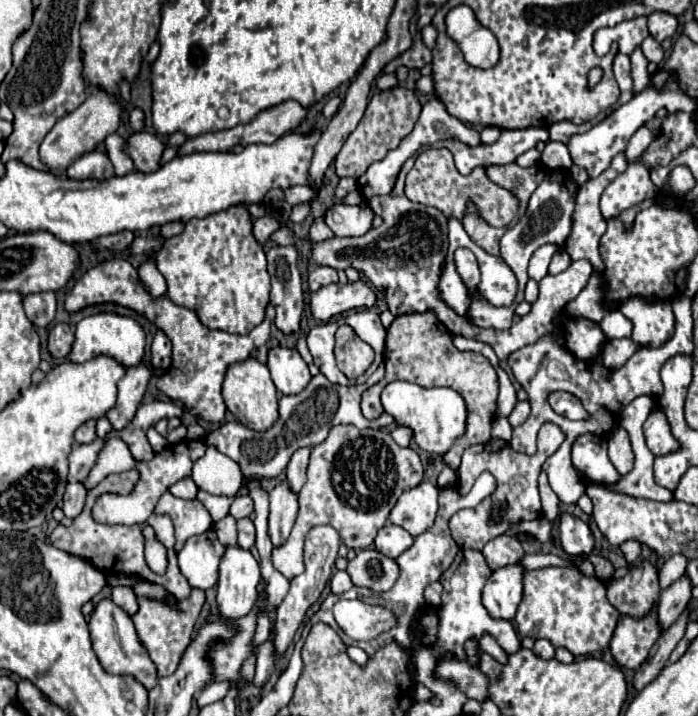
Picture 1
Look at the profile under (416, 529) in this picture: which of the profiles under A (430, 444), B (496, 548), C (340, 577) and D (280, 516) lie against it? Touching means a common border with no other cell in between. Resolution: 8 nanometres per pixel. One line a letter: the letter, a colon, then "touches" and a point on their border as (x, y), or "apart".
A: apart
B: apart
C: apart
D: apart

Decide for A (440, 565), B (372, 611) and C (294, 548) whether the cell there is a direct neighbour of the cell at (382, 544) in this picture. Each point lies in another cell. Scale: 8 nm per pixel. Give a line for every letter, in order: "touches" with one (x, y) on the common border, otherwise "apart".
A: touches (406, 549)
B: apart
C: touches (377, 533)

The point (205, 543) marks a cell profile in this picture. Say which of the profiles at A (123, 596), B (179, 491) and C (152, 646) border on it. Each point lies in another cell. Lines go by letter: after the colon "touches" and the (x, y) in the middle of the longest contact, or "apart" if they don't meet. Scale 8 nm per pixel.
A: apart
B: apart
C: touches (198, 588)

